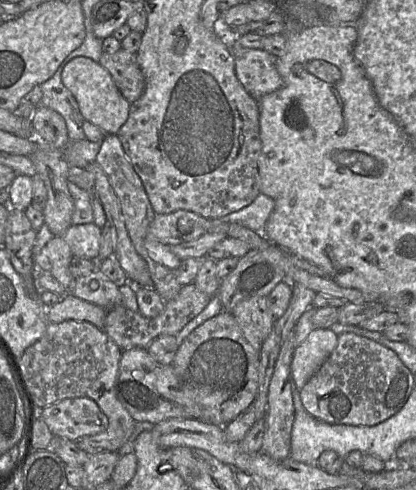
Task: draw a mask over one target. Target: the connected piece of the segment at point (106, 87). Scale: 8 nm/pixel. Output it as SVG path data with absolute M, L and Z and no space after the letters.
M79 56L70 60L63 68L62 83L77 101L83 118L99 127L104 133L117 134L126 122L130 103L122 96L111 74L90 58Z

